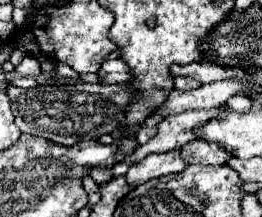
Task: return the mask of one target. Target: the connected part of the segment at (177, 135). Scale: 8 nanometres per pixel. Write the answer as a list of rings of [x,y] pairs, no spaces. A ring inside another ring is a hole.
[[[221,108],[215,110],[203,110],[203,112],[183,112],[179,116],[167,116],[157,124],[157,134],[143,146],[137,146],[135,152],[127,154],[123,158],[123,162],[127,164],[135,164],[141,162],[145,156],[149,154],[159,154],[159,152],[169,152],[175,148],[181,148],[183,144],[191,142],[193,136],[193,128],[197,124],[203,124],[209,118],[219,116]]]

